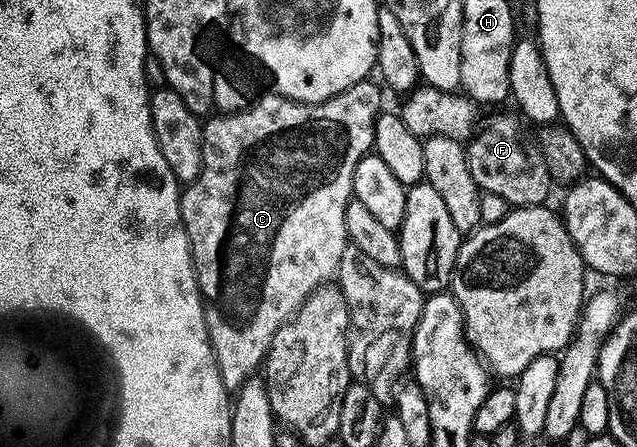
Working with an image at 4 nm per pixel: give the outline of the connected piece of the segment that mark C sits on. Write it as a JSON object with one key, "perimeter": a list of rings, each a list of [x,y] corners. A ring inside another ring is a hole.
{"perimeter":[[[374,80],[358,82],[352,88],[348,88],[346,93],[338,94],[328,102],[294,102],[280,93],[269,92],[270,94],[264,95],[262,99],[259,97],[257,100],[251,101],[245,110],[235,114],[219,113],[217,116],[205,119],[202,128],[202,150],[230,150],[230,154],[234,154],[234,158],[242,158],[242,170],[238,170],[238,210],[234,210],[234,222],[230,222],[230,238],[226,238],[226,282],[222,282],[219,286],[215,286],[215,284],[206,286],[206,290],[210,290],[210,294],[222,294],[222,298],[204,300],[204,302],[218,302],[218,306],[214,306],[214,314],[210,314],[210,321],[206,323],[206,331],[210,337],[210,347],[218,365],[220,380],[227,391],[237,392],[241,389],[243,384],[257,371],[254,369],[257,366],[259,369],[265,363],[266,353],[272,344],[272,336],[276,336],[278,329],[294,317],[294,313],[304,304],[306,297],[316,287],[327,285],[338,273],[338,265],[348,245],[344,216],[354,193],[352,188],[354,166],[364,154],[371,153],[374,144],[374,129],[384,110],[382,94],[378,91],[379,83],[375,82]],[[234,262],[246,262],[246,310],[242,310],[242,306],[238,306],[238,310],[234,310],[234,306],[230,304],[230,302],[234,302],[234,294],[238,294],[238,282],[234,282],[234,274],[238,274],[238,270],[234,270]]]}

